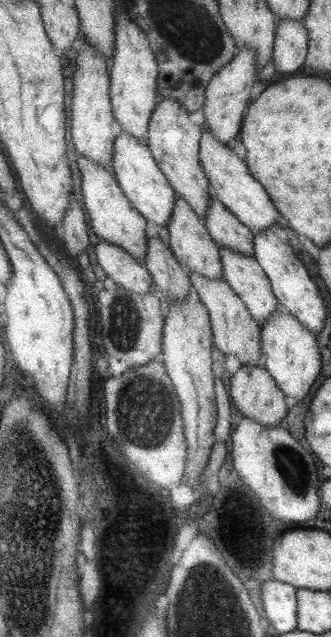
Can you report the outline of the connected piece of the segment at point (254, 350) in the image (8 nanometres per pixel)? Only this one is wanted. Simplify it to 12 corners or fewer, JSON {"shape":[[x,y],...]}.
{"shape":[[188,272],[216,351],[260,366],[263,328],[225,279]]}

